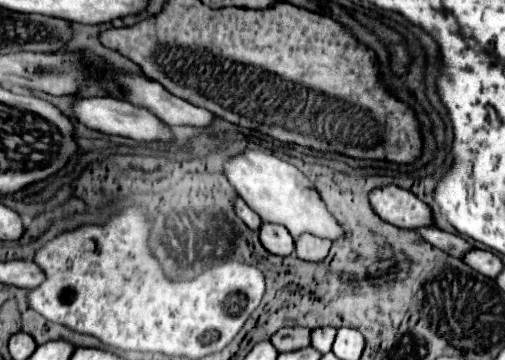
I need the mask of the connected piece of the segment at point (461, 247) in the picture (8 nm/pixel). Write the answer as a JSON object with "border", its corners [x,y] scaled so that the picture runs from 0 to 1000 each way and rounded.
{"border":[[[855,628],[855,633],[832,633],[828,650],[832,650],[836,661],[844,661],[848,672],[863,678],[863,689],[871,689],[871,694],[895,706],[895,711],[907,711],[907,717],[919,717],[923,700],[939,694],[939,683],[935,683],[931,672],[923,672],[915,656],[875,644],[875,639],[867,639],[863,628]]]}

